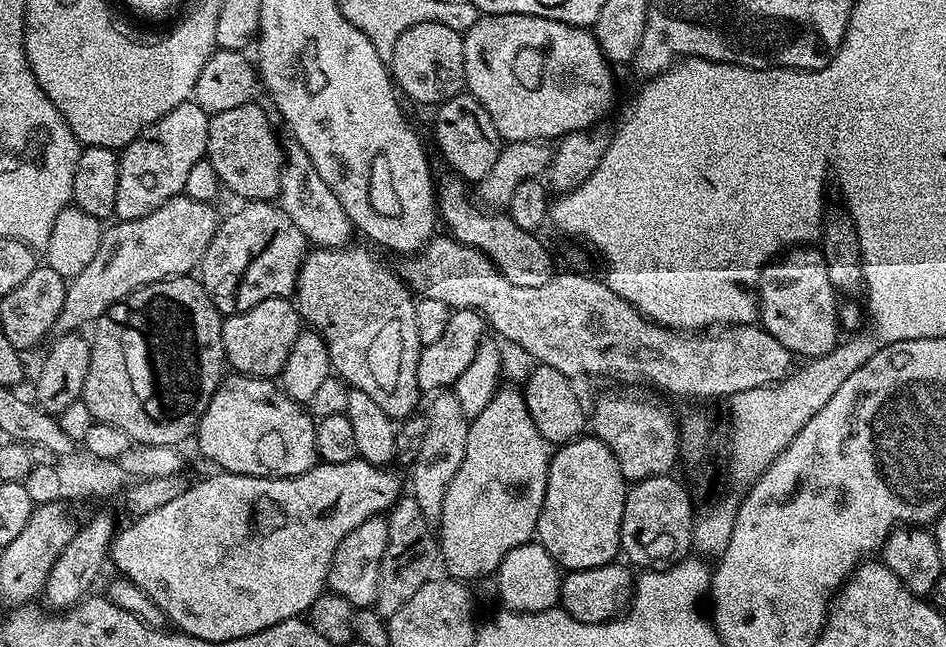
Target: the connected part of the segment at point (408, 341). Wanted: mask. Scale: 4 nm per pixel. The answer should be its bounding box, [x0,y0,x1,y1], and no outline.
[294,247,422,422]

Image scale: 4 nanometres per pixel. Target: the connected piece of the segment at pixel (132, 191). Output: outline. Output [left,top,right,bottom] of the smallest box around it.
[114,99,209,221]

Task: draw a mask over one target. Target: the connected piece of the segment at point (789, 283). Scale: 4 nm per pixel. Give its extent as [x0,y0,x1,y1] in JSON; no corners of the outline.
[758,246,842,358]

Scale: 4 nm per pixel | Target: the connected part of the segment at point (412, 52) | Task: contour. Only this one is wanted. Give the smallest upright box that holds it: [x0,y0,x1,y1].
[390,22,466,106]

